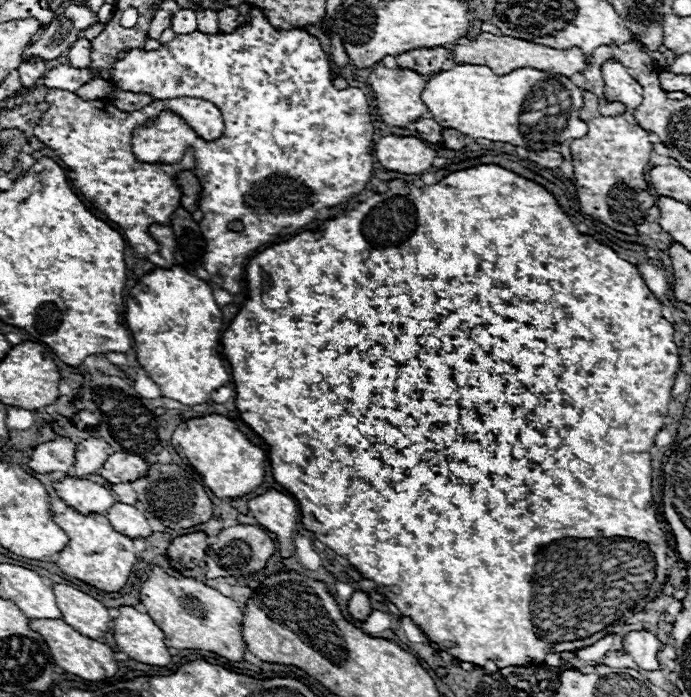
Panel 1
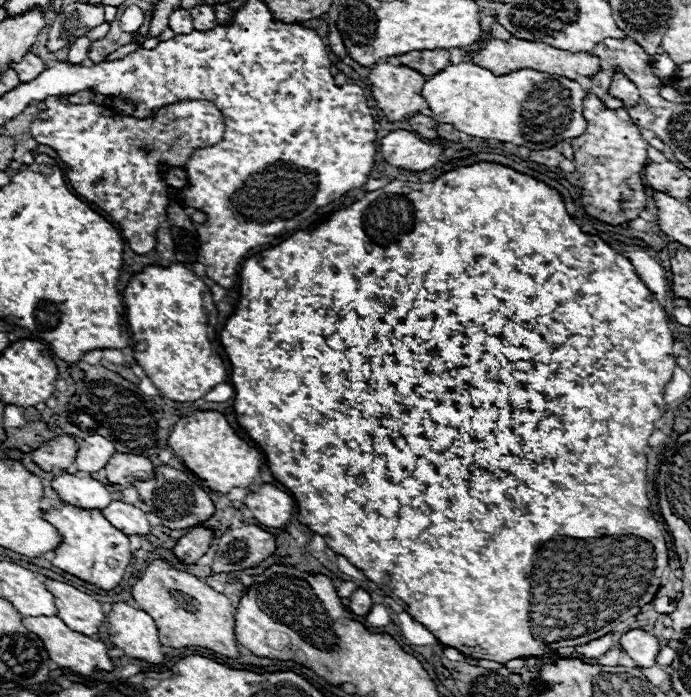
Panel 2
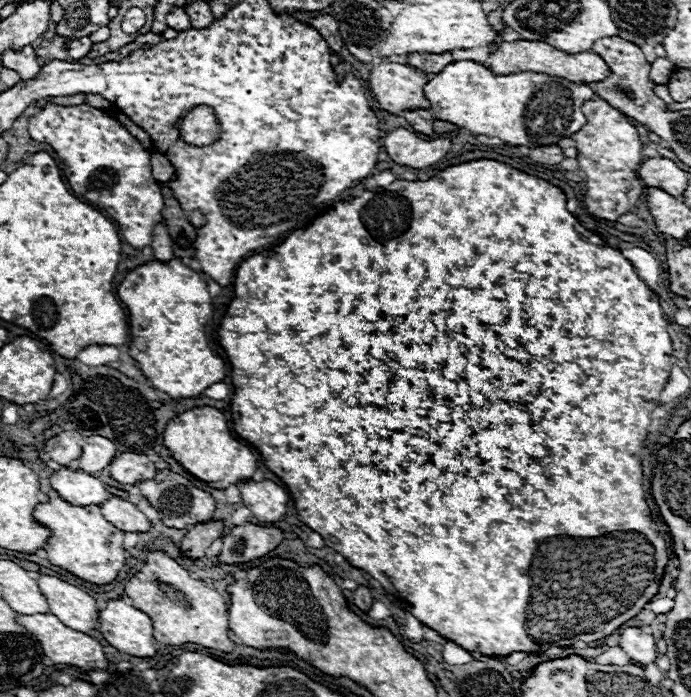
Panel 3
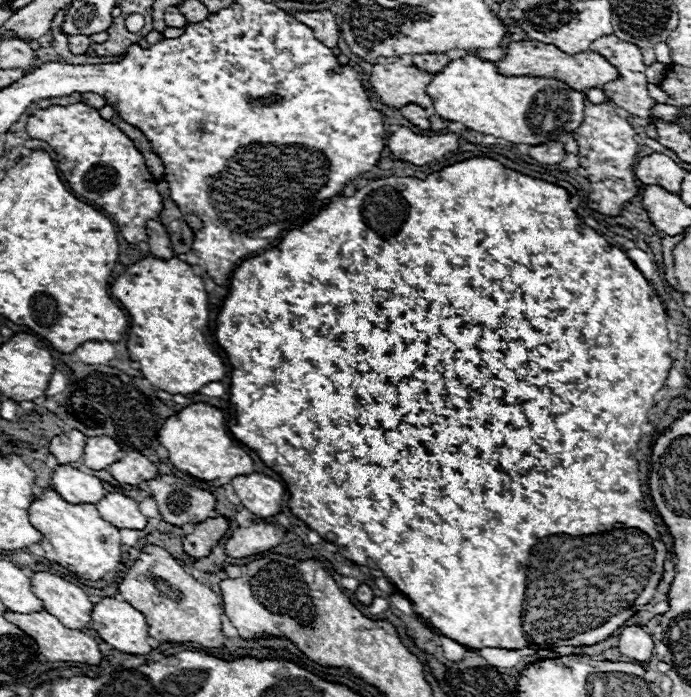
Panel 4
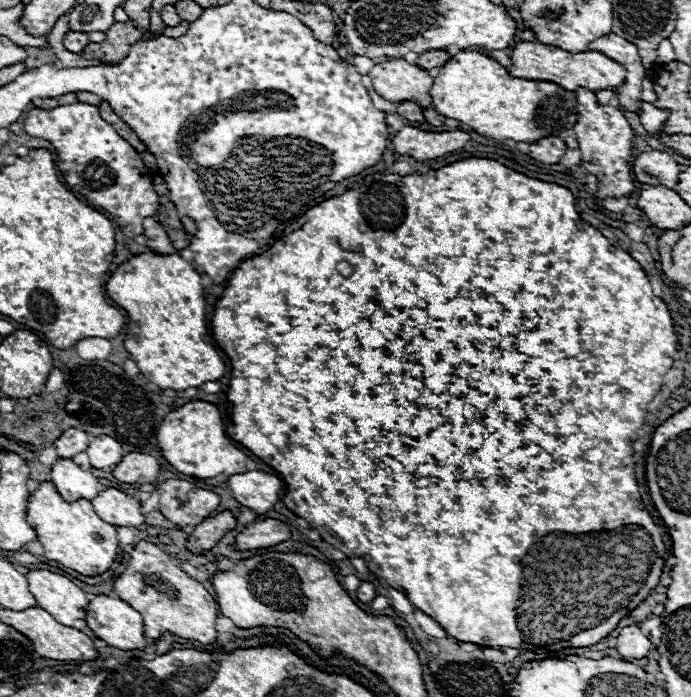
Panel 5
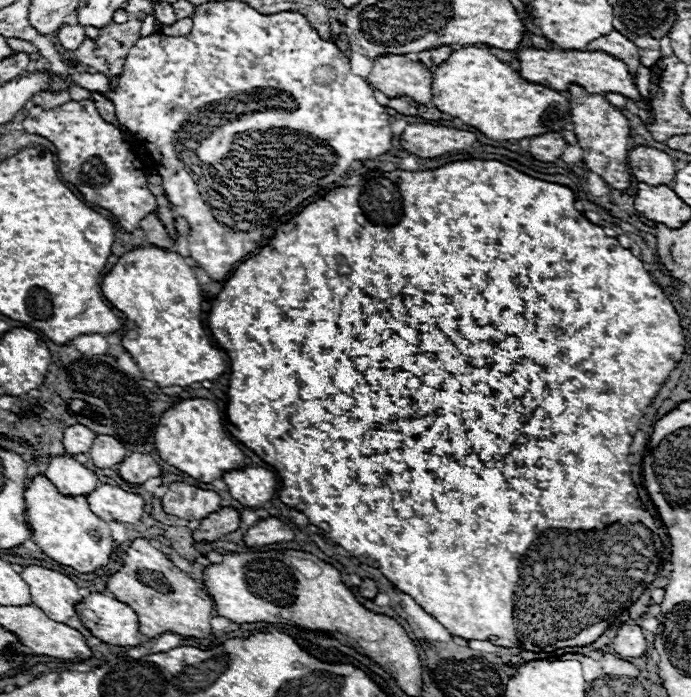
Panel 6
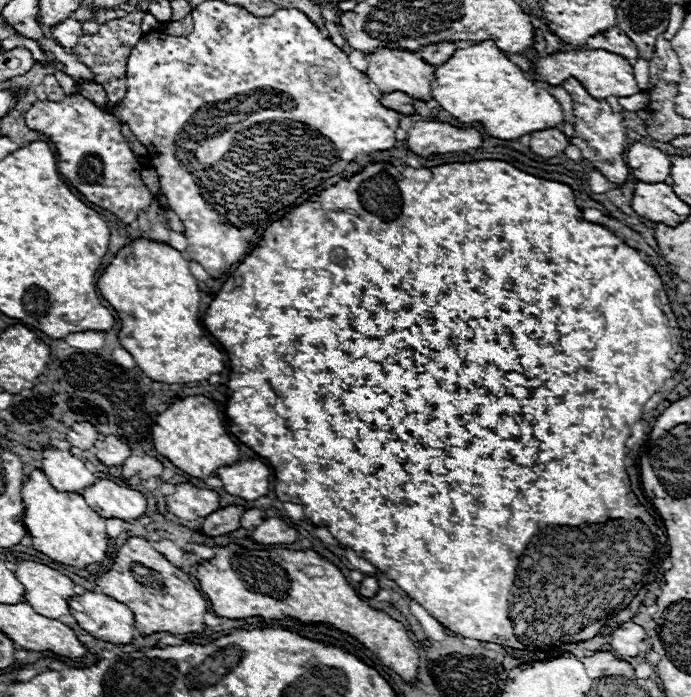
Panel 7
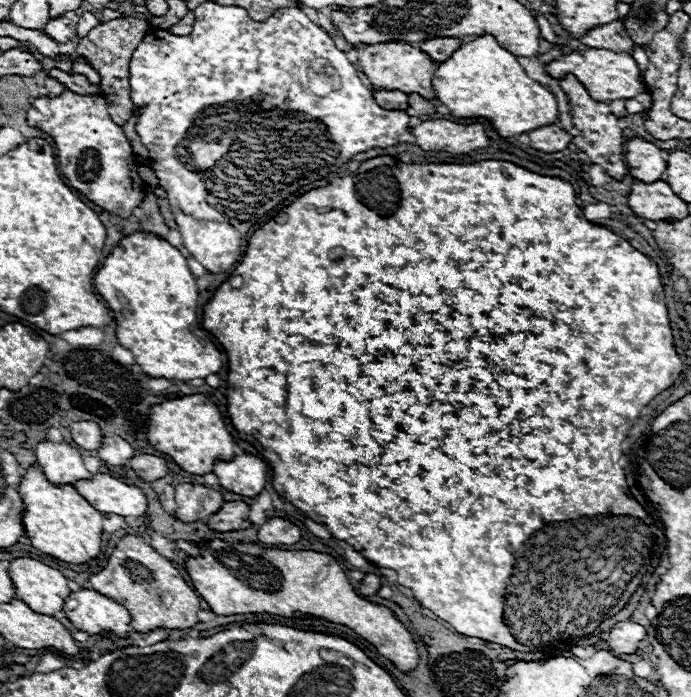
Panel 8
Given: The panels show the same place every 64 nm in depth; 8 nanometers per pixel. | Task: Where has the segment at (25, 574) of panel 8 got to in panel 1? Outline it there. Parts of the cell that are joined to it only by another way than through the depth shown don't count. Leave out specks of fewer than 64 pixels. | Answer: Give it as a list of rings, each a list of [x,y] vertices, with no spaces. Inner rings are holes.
[[[56,584],[54,594],[58,608],[64,614],[64,622],[74,630],[96,640],[104,638],[106,632],[110,632],[112,618],[102,602],[66,584]]]

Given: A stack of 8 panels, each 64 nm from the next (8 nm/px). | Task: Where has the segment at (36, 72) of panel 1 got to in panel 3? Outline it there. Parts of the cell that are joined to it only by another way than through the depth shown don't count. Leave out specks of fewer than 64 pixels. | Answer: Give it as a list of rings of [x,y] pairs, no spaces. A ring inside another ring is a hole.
[[[26,46],[20,54],[14,54],[12,50],[4,52],[4,68],[16,68],[16,72],[20,72],[20,78],[28,80],[28,76],[36,76],[42,66],[38,64],[34,48]]]

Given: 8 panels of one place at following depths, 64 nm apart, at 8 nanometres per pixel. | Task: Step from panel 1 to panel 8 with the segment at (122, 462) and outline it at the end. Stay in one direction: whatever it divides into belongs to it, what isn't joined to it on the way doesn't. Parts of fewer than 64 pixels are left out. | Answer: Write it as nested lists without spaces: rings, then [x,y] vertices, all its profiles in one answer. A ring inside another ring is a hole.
[[[138,454],[138,456],[132,456],[126,464],[126,468],[132,468],[138,478],[150,482],[150,480],[158,480],[162,476],[168,474],[168,466],[166,466],[166,460],[164,458],[158,458],[158,456],[150,456],[150,454]]]

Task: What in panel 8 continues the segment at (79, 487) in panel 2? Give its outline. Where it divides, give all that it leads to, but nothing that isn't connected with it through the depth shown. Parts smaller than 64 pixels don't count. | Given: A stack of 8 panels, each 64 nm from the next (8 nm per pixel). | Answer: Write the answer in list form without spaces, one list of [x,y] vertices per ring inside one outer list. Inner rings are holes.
[[[40,442],[36,448],[36,458],[40,468],[44,470],[46,478],[56,484],[76,484],[78,480],[90,480],[92,474],[84,468],[84,460],[76,448],[68,442],[54,444],[54,442]]]

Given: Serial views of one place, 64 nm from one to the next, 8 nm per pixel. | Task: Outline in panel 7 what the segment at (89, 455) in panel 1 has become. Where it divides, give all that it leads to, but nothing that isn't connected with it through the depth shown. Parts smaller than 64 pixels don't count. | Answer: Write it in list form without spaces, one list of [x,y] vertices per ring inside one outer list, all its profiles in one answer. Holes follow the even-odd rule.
[[[100,436],[94,444],[94,454],[106,466],[120,466],[132,454],[132,450],[116,436]]]

